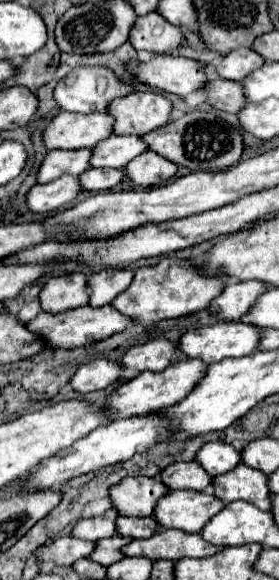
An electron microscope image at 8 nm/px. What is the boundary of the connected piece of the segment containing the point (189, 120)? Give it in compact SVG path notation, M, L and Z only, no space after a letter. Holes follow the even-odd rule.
M192 111L180 117L178 121L170 121L168 125L154 129L142 137L150 151L158 153L160 157L188 167L190 171L220 171L228 165L240 161L242 155L242 135L236 131L236 115L228 115L218 111L218 119L214 111ZM196 121L198 121L198 135L196 135Z

